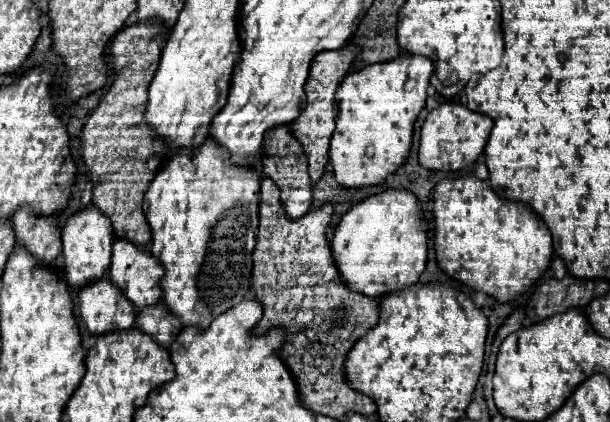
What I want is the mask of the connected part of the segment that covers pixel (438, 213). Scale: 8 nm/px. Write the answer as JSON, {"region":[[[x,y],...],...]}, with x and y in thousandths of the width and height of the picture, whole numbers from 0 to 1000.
{"region":[[[780,417],[725,427],[715,436],[708,474],[715,621],[738,659],[816,716],[836,716],[898,640],[905,616],[905,559],[866,488],[816,469],[803,436]]]}

